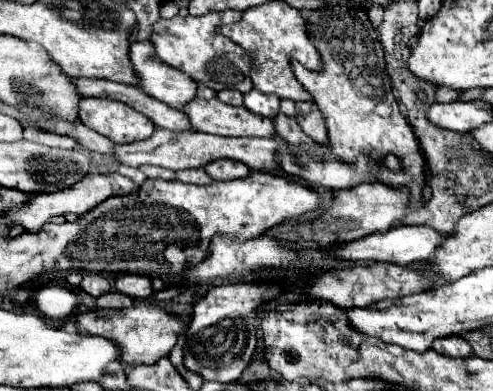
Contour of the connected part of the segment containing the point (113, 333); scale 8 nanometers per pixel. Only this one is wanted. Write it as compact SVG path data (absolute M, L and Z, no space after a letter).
M138 304L130 310L90 310L84 314L76 314L78 332L86 336L104 336L106 340L114 342L124 364L152 364L168 356L182 326L184 324L178 316L168 314L152 304Z

